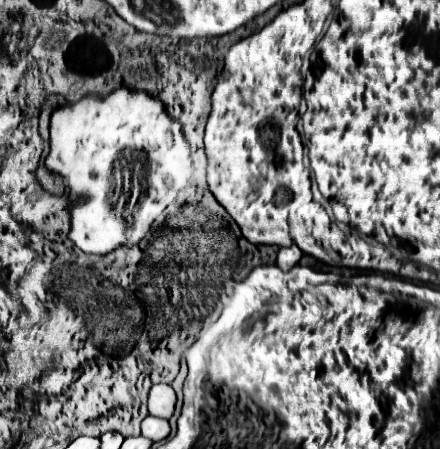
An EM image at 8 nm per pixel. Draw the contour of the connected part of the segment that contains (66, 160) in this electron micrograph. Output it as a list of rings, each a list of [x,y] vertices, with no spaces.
[[[116,88],[108,96],[86,96],[76,104],[56,108],[50,114],[50,154],[46,156],[44,166],[66,184],[70,212],[68,238],[86,254],[110,254],[116,248],[134,248],[166,204],[170,206],[182,186],[188,184],[188,156],[190,146],[184,140],[180,122],[166,114],[162,100],[144,90]]]

